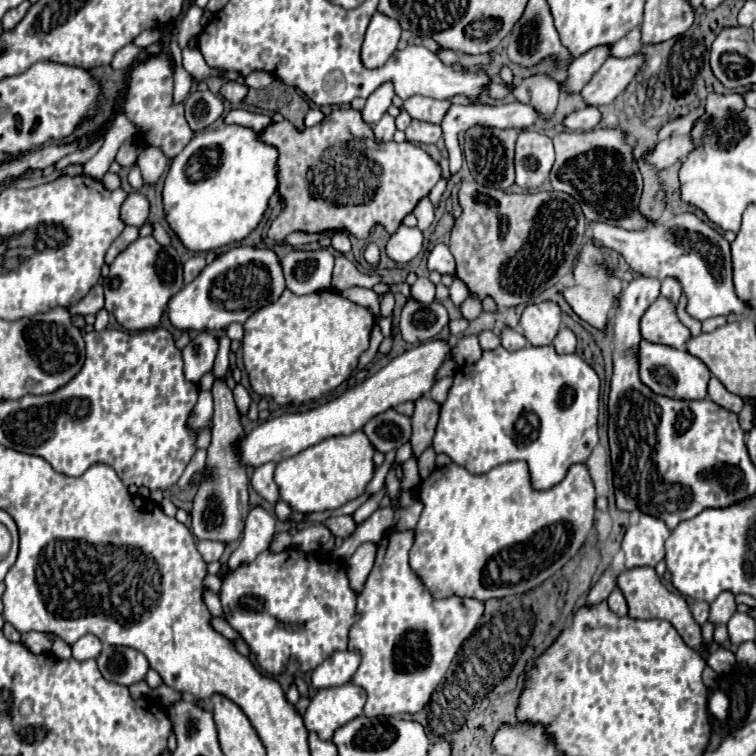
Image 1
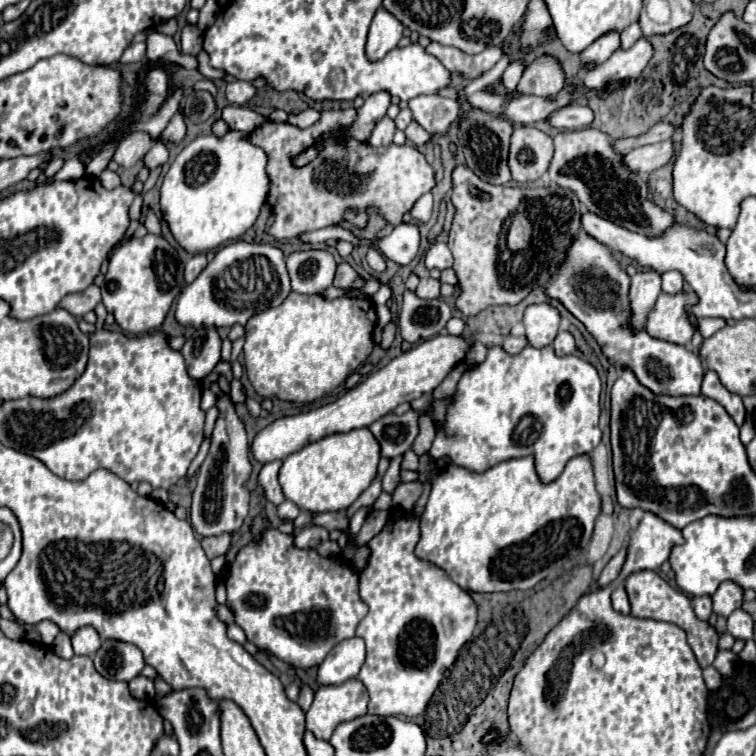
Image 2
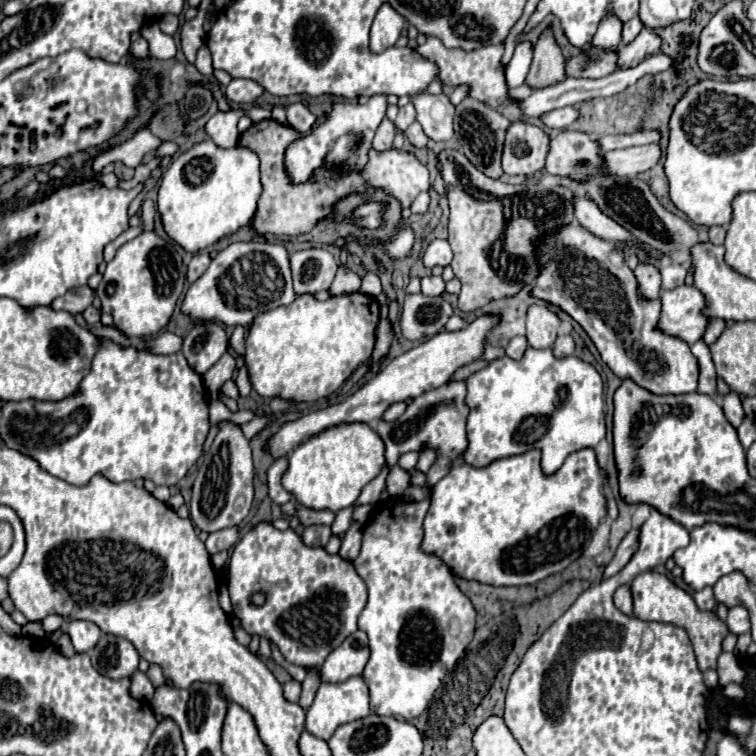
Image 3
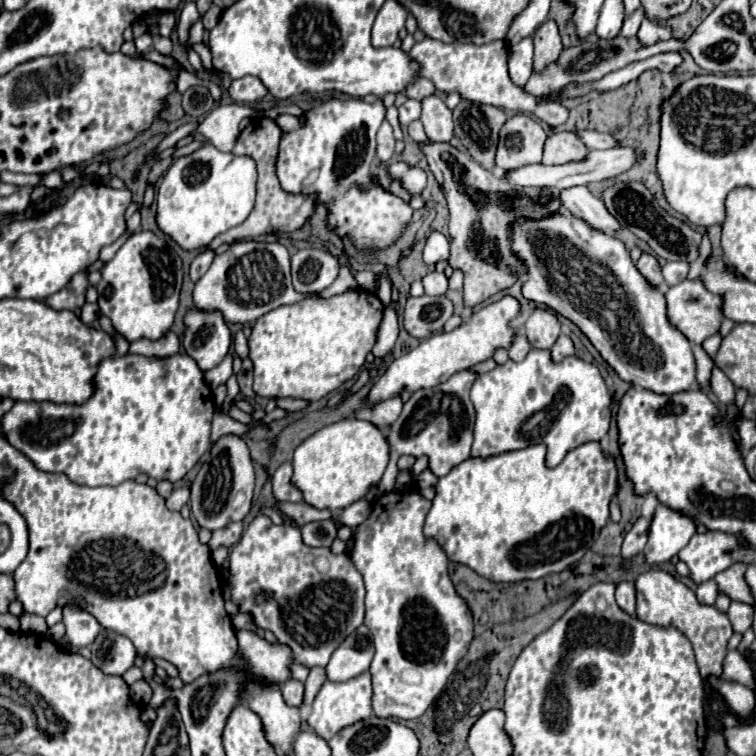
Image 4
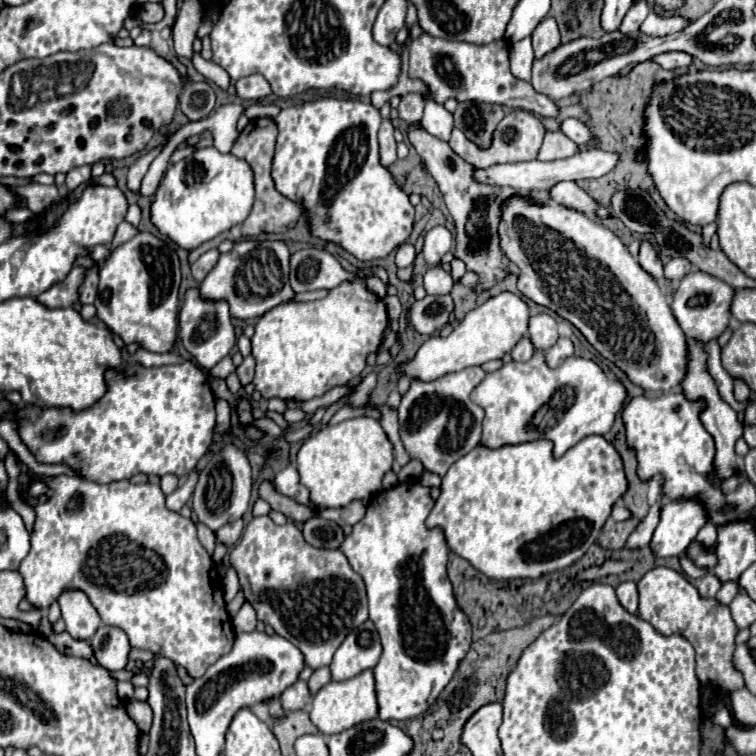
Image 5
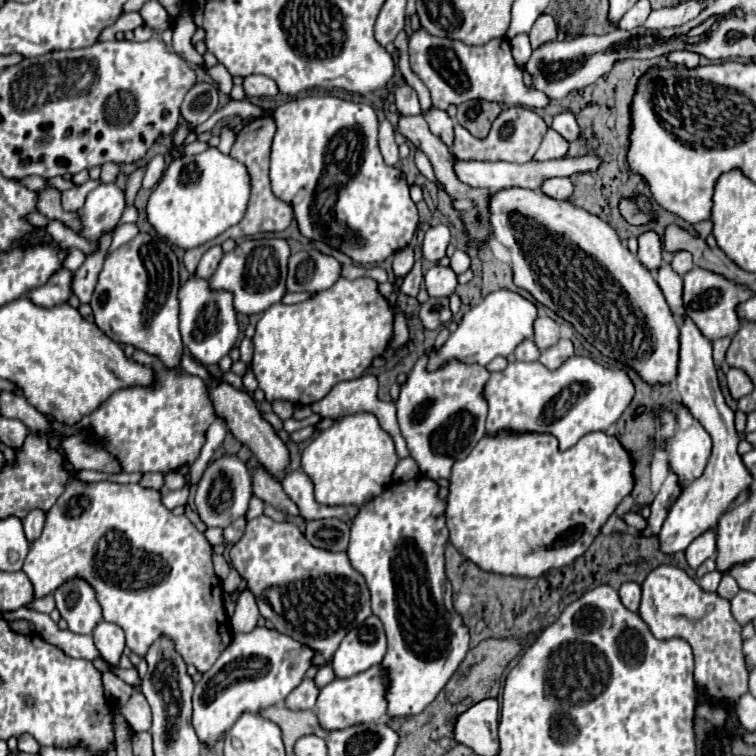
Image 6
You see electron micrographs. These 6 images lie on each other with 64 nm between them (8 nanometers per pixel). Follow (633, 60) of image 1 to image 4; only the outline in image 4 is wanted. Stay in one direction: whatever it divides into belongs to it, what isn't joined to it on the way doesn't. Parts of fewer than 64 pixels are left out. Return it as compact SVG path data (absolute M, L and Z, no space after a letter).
M646 18L638 30L638 38L644 42L644 44L654 44L654 42L660 42L660 40L666 40L672 36L672 26L668 24L662 24L662 22L656 22L656 20L650 20Z

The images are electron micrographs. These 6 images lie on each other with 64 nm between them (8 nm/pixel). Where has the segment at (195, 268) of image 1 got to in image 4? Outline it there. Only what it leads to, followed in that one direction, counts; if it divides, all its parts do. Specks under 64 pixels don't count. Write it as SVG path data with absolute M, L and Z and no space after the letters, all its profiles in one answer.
M204 250L204 252L200 252L200 254L194 258L194 262L190 264L190 278L192 278L194 282L198 282L198 280L206 274L206 270L210 268L214 256L216 256L216 254L214 254L212 250Z

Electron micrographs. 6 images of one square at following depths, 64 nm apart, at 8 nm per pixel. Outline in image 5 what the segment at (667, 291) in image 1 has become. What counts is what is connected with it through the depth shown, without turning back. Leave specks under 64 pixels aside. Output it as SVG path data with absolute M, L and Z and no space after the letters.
M672 258L666 266L664 266L664 276L670 280L682 280L688 272L692 270L692 264L688 258Z

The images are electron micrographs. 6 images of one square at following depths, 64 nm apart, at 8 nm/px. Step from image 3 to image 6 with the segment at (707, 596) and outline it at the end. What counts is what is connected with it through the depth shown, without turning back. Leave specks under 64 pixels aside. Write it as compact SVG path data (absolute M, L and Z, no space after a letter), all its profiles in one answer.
M714 570L714 572L708 572L706 576L698 578L698 584L700 584L704 590L708 590L708 592L716 592L720 578L722 578L722 574L720 574L718 570Z

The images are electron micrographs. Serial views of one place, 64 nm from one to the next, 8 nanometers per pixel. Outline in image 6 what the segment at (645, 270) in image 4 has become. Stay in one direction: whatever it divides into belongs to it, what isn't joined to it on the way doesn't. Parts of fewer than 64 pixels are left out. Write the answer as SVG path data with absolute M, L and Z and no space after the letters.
M648 230L638 236L638 258L648 270L656 270L662 264L662 238L658 232Z

